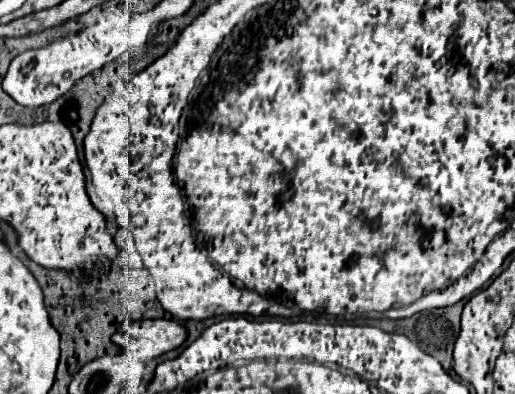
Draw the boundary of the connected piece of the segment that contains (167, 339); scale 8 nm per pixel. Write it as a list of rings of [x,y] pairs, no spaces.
[[[138,320],[120,326],[112,342],[140,360],[158,358],[186,340],[186,328],[178,320]]]

